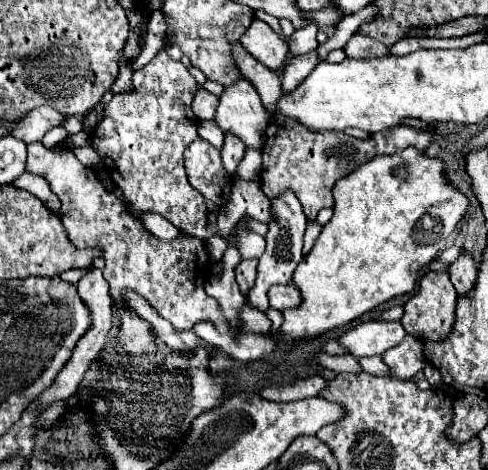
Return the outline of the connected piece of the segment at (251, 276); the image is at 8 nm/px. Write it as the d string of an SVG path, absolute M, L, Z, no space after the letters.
M258 259L242 261L242 263L236 267L236 279L238 279L240 291L242 291L244 295L246 295L246 291L254 285L254 281L256 281L256 269L258 269Z

